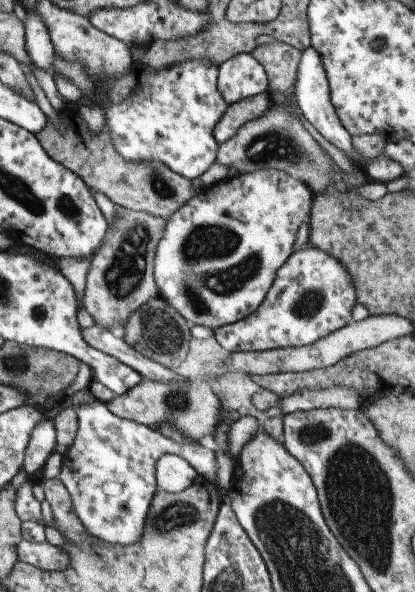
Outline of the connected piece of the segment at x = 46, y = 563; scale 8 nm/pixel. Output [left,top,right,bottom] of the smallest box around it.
[16,540,69,571]

